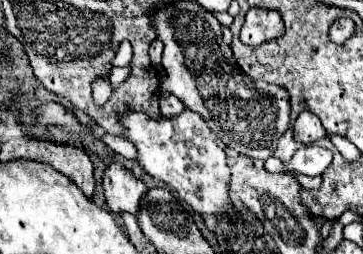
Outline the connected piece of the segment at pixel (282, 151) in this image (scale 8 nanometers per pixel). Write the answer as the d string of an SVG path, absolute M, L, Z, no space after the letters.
M288 129L288 131L280 137L280 141L278 141L278 147L276 147L276 151L274 151L274 157L282 159L282 161L288 161L288 159L294 155L294 151L296 151L298 147L302 147L302 145L294 141L292 129Z

